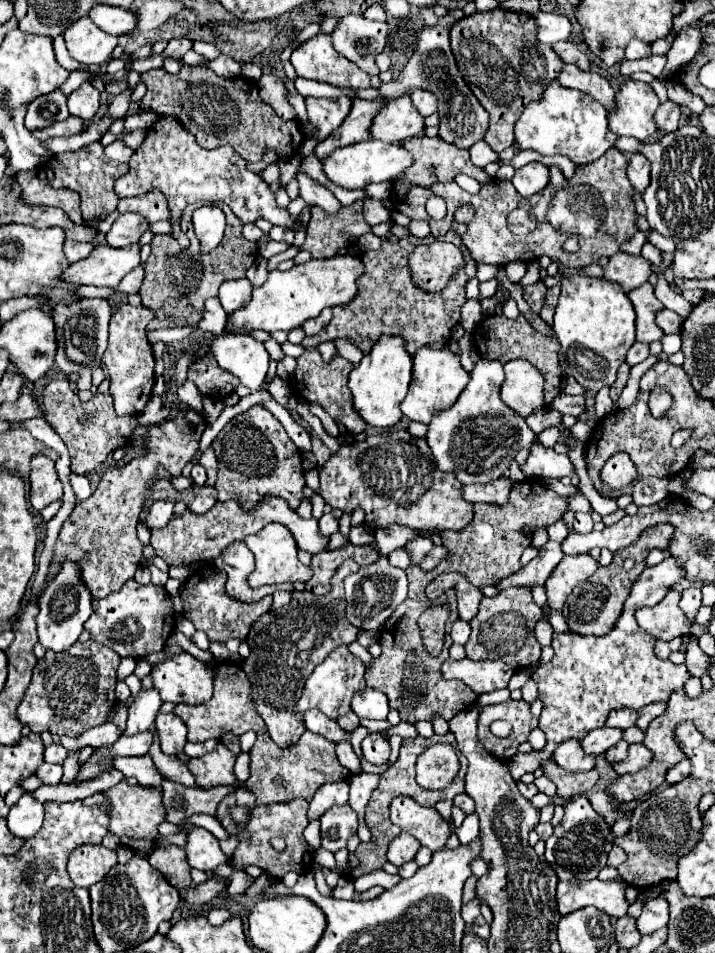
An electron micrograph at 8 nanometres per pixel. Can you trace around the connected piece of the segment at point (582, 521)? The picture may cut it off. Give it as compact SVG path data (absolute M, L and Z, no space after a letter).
M575 513L573 529L578 533L589 533L593 530L594 522L588 513Z

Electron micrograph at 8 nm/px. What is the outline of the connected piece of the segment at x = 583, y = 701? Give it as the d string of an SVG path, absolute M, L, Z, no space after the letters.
M668 556L664 562L660 562L654 568L646 568L638 580L632 586L632 592L624 604L624 612L620 614L620 620L614 624L612 632L608 632L606 636L580 636L580 634L572 634L572 632L554 632L552 634L552 648L554 648L554 656L550 662L542 664L536 674L532 676L532 680L538 684L538 698L542 700L542 714L538 720L538 728L546 734L546 748L542 752L530 752L530 754L516 754L510 762L510 774L514 780L518 780L524 772L534 772L534 766L542 764L544 760L552 758L552 752L556 750L558 744L570 740L570 738L578 738L578 734L588 734L592 728L601 728L605 724L610 710L616 708L632 708L638 710L642 706L648 706L652 702L666 702L670 692L684 686L684 680L690 676L686 670L686 664L672 664L670 660L660 660L654 654L654 636L648 636L648 632L644 632L634 618L634 612L638 608L644 606L654 606L658 604L664 594L668 592L668 588L682 580L684 570L682 566L676 564L676 560L672 556Z

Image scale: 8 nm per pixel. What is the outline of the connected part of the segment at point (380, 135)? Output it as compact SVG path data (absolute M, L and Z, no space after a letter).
M402 96L398 100L390 100L380 108L376 120L372 120L370 134L376 140L388 144L400 144L406 138L418 136L424 132L424 118L412 106L410 96Z

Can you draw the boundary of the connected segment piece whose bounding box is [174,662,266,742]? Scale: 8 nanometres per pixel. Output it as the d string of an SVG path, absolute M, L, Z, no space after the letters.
M224 662L220 666L216 666L216 680L214 680L214 696L200 704L200 706L188 706L188 704L178 704L174 714L178 718L182 718L182 722L188 727L188 740L194 742L206 742L210 738L220 740L224 734L244 734L248 730L254 730L256 734L264 732L264 720L260 718L260 714L256 712L254 704L252 704L252 688L250 682L244 674L244 670L234 664L234 662Z

